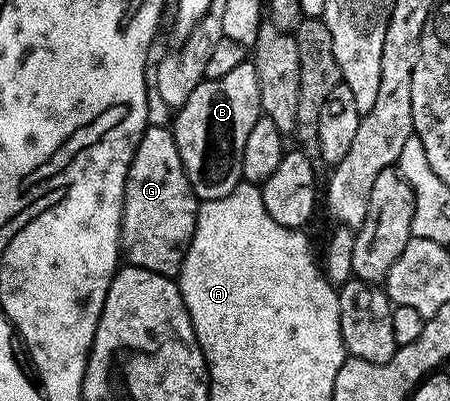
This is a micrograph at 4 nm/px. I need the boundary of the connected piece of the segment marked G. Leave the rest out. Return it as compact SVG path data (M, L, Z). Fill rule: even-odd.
M147 124L142 132L140 143L132 155L132 163L128 167L128 175L124 183L124 199L122 200L122 236L120 253L129 264L144 267L148 271L156 271L165 277L177 278L184 263L184 255L192 243L192 235L198 218L198 196L188 183L188 175L184 171L184 163L180 159L180 151L176 147L173 132L167 126Z

